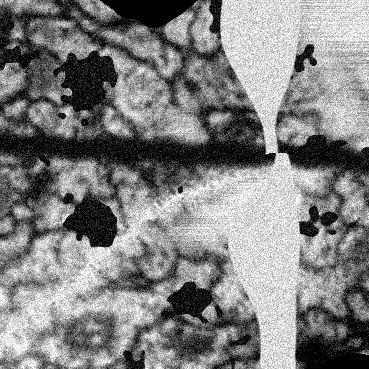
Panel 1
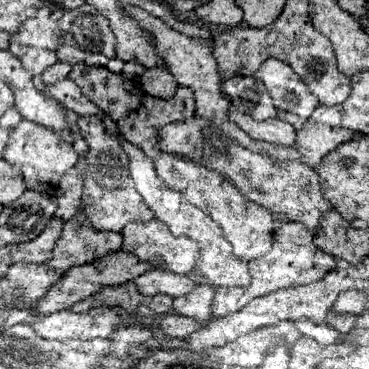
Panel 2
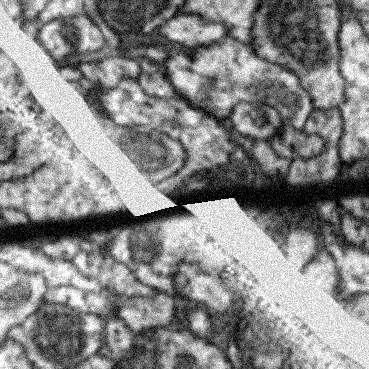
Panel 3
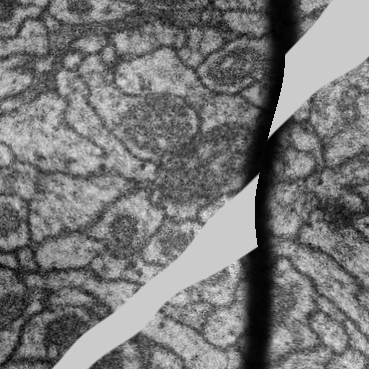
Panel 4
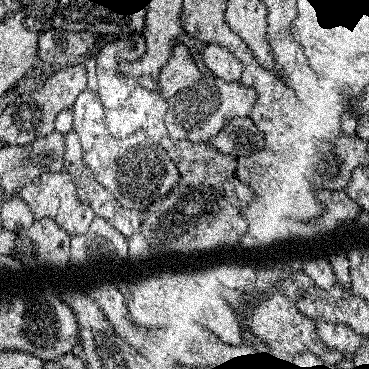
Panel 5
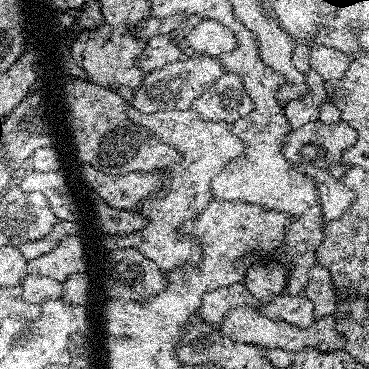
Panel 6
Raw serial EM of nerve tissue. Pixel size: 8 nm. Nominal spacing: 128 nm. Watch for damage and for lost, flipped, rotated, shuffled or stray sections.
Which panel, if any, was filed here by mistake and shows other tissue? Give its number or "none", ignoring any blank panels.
none

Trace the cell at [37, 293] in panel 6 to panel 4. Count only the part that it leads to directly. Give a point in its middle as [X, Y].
[64, 297]

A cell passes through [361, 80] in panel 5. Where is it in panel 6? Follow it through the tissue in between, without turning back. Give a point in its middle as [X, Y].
[331, 65]

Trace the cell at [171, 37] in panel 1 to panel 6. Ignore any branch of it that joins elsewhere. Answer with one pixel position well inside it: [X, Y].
[210, 36]

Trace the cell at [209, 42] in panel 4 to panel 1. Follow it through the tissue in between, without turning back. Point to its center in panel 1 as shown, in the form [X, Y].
[113, 125]

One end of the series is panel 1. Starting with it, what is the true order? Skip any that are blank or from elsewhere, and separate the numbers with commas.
1, 2, 3, 4, 5, 6

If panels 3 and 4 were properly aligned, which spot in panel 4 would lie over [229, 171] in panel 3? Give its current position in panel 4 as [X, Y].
[239, 136]

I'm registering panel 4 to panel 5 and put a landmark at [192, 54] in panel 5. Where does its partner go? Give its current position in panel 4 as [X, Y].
[222, 25]

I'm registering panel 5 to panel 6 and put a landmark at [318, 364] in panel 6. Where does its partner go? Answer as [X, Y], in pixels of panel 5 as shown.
[341, 333]

